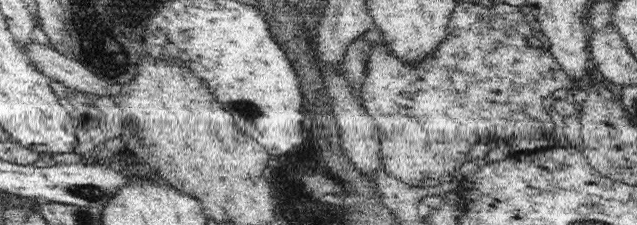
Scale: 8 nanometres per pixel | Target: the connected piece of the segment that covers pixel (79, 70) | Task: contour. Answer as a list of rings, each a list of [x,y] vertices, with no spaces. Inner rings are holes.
[[[37,43],[30,46],[26,53],[38,66],[38,69],[49,79],[60,79],[69,86],[73,86],[87,94],[95,94],[99,99],[103,97],[115,98],[113,84],[105,76],[97,76],[86,69],[79,61],[65,58],[53,50],[53,47],[43,47]]]

